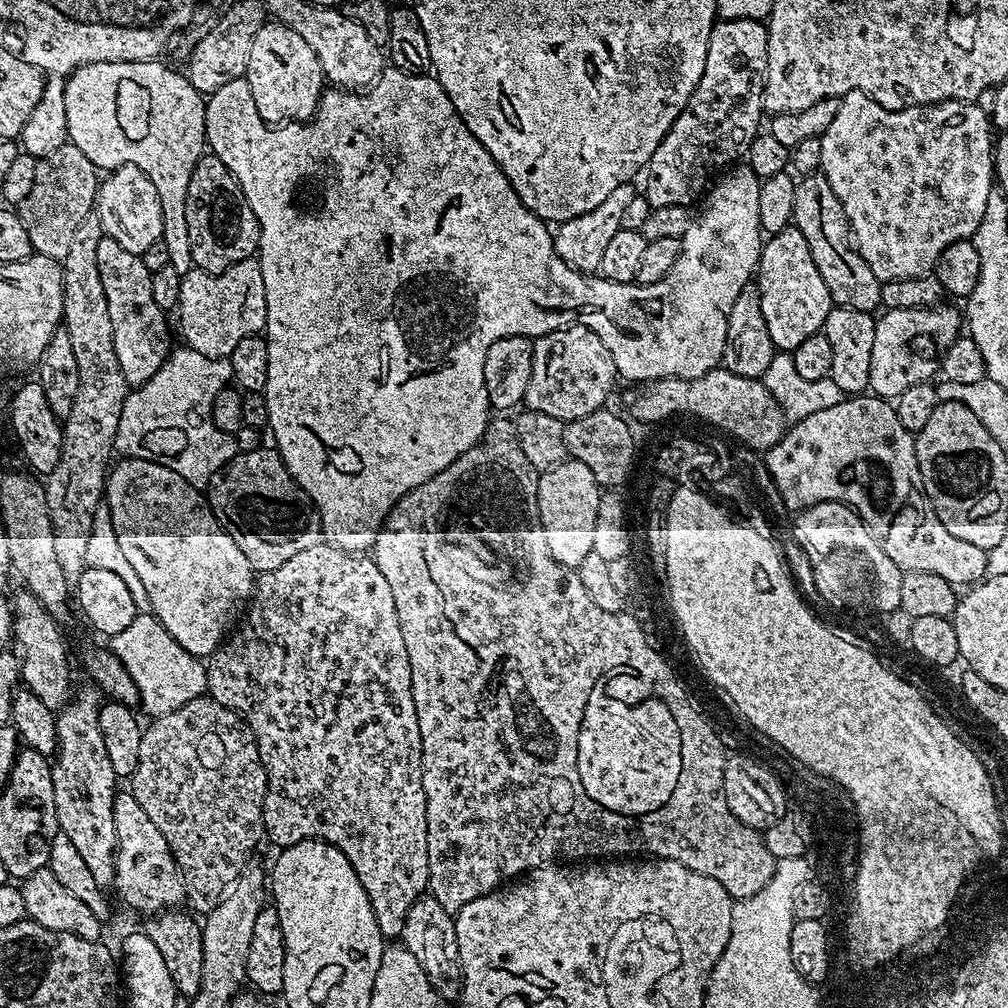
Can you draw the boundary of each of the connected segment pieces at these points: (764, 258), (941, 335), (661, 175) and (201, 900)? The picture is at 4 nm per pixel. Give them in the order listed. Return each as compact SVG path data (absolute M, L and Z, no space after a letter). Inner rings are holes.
M789 226L780 232L773 232L763 241L760 249L760 263L754 273L760 286L762 298L762 314L766 317L766 328L770 330L770 338L774 346L781 353L790 354L806 338L819 333L824 327L830 310L834 307L832 294L827 289L826 282L822 280L822 274L818 272L818 266L814 262L814 254L810 252L810 242L802 235L802 230Z
M937 306L918 310L887 310L876 321L874 355L870 358L868 388L881 398L901 396L910 386L933 379L940 363L962 335L962 312L958 307Z
M738 18L717 19L712 26L710 42L706 50L706 70L690 98L690 102L678 114L674 126L662 138L658 150L650 158L646 169L648 181L642 184L642 194L652 208L658 206L692 206L696 199L709 191L710 185L739 158L747 157L751 143L762 132L760 116L764 111L764 79L768 77L768 25L762 20Z
M207 694L186 702L172 713L155 717L151 723L140 733L138 766L130 777L130 791L138 806L158 826L162 838L166 838L176 869L184 879L187 907L193 913L207 914L222 902L224 893L244 873L253 859L256 843L262 840L264 795L268 789L266 770L248 725L238 713L214 702Z

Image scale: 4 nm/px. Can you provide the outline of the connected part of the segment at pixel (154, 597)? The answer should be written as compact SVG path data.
M124 458L119 462L121 464L113 463L111 465L110 471L106 476L103 494L103 499L106 501L106 511L114 530L114 538L118 542L118 550L122 552L126 562L130 564L134 580L137 580L144 587L144 596L148 599L149 606L147 607L150 609L151 614L172 635L172 641L186 649L194 657L207 658L212 655L213 650L224 643L229 635L228 619L235 612L237 614L243 613L246 605L249 603L254 587L254 573L250 562L246 562L246 556L242 554L242 550L238 550L238 546L234 543L234 538L230 538L230 534L226 534L226 530L222 530L217 520L212 517L212 513L208 511L201 493L199 496L196 493L199 491L193 485L186 483L181 476L174 474L174 470L170 470L166 466L158 466L158 462L150 462L149 460L129 460Z

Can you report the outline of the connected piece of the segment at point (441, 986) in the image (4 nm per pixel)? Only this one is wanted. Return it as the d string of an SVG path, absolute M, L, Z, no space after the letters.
M425 894L410 906L406 914L406 922L402 926L399 939L414 958L422 966L428 981L434 986L439 996L445 1001L452 1002L460 994L460 955L458 954L458 934L453 913L442 910L442 906L430 894Z

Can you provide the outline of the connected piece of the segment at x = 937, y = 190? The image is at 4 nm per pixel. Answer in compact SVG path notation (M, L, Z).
M847 92L840 97L838 114L834 122L819 137L820 141L820 166L819 171L830 182L834 194L838 194L838 200L846 210L848 224L852 228L852 234L856 242L856 249L862 254L864 261L870 270L874 270L876 277L882 282L885 280L897 280L898 278L918 278L929 275L935 269L940 260L942 250L954 242L970 238L978 230L982 220L982 214L986 211L987 198L994 189L994 173L992 161L994 159L994 128L990 123L987 111L980 109L981 105L967 100L947 100L941 104L922 104L890 110L883 108L877 100L870 98L865 92Z

